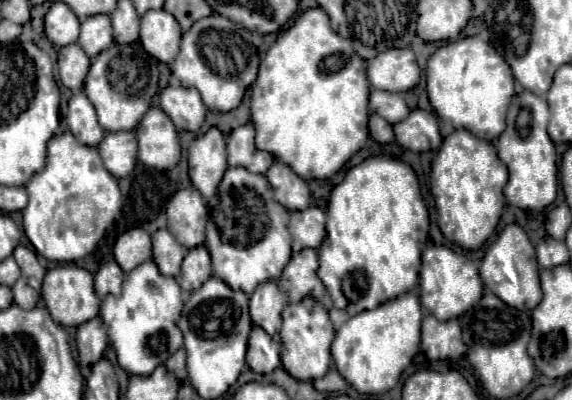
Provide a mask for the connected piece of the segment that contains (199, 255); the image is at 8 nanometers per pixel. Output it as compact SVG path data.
M203 245L189 249L185 259L183 259L183 269L181 269L181 289L185 291L195 291L203 281L211 277L211 257Z

